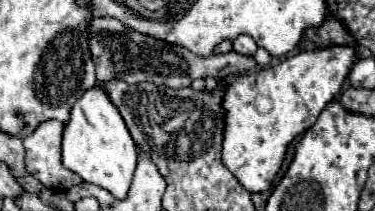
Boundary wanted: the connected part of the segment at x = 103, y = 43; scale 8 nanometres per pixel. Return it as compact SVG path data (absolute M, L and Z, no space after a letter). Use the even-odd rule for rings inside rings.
M92 17L88 23L88 47L92 53L92 61L96 65L96 79L98 83L106 81L126 81L130 85L150 81L154 85L166 85L170 89L182 89L188 87L198 77L226 77L232 73L244 73L252 67L256 67L254 57L240 55L236 51L198 57L192 51L170 45L166 41L136 33L128 29L124 23L116 21L114 17Z

